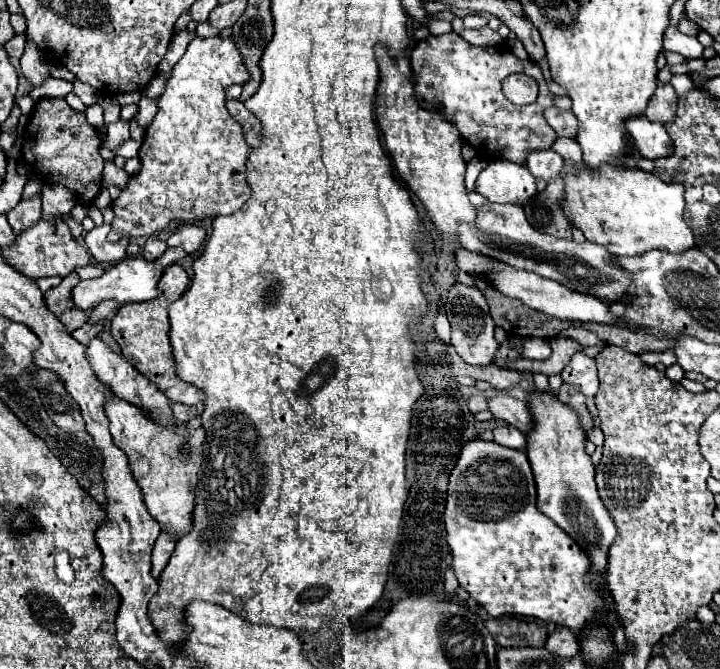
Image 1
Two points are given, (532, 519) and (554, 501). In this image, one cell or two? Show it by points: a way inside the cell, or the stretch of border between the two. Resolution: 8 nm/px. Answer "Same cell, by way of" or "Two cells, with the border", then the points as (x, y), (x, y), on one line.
Two cells, with the border (526, 451), (536, 484), (537, 508), (571, 536), (585, 551), (591, 563), (590, 571), (593, 573)

